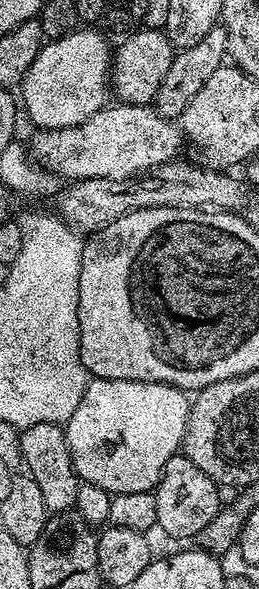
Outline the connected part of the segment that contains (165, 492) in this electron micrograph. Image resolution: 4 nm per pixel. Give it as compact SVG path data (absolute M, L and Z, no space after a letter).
M177 452L170 460L166 460L154 493L158 504L156 526L164 529L172 538L195 539L196 534L202 532L202 528L206 528L214 516L218 516L222 505L221 487L182 452Z

